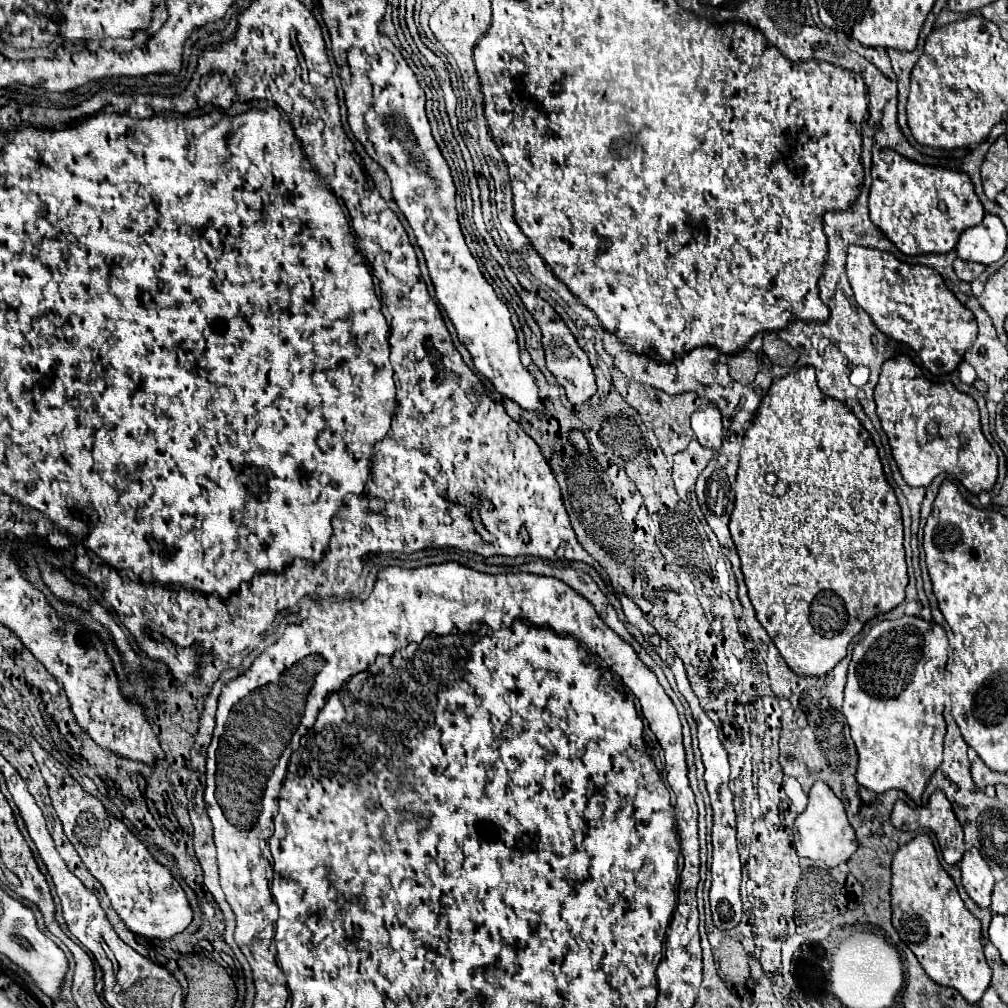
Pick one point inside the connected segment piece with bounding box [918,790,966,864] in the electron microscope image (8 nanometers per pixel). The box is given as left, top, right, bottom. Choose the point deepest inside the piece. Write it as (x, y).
(938, 816)

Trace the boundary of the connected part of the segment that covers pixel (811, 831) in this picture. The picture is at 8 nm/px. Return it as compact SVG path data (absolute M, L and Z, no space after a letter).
M816 782L810 790L808 806L802 814L798 814L794 822L794 846L798 856L810 858L810 860L822 860L828 868L836 868L842 862L846 862L858 848L854 828L850 826L844 804L836 794L830 790L828 784Z

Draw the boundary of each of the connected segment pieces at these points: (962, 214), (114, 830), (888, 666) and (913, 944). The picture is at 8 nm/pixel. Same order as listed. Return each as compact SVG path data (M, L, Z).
M874 150L872 156L872 186L870 186L870 220L884 232L884 236L906 256L918 254L946 254L956 248L960 234L966 228L980 224L984 218L984 208L974 192L974 186L964 172L942 168L942 166L926 166L908 160L906 156L894 150Z
M40 748L36 762L50 788L52 806L56 808L68 840L74 844L90 874L104 886L112 908L118 912L126 928L138 936L158 940L168 940L178 932L184 932L194 914L184 888L172 872L156 862L148 848L126 828L126 824L112 818L98 798L84 792L66 766L62 766L54 756Z
M916 616L884 620L854 646L842 712L860 758L856 772L860 786L876 794L902 790L920 804L928 778L942 764L946 660L946 630Z
M920 834L908 844L898 848L898 852L892 858L890 894L892 894L892 926L896 928L902 942L906 942L906 946L916 954L926 974L942 986L956 988L968 1002L972 1004L978 1002L986 992L986 988L990 986L990 968L986 964L982 942L980 942L980 920L968 912L962 898L958 896L952 878L942 870L930 836Z

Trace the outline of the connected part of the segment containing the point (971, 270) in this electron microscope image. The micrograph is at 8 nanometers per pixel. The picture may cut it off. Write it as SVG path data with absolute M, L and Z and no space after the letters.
M960 258L954 260L954 272L964 282L976 280L984 272L984 268L986 266L984 264L978 264L978 262L966 262L966 260L960 260Z

